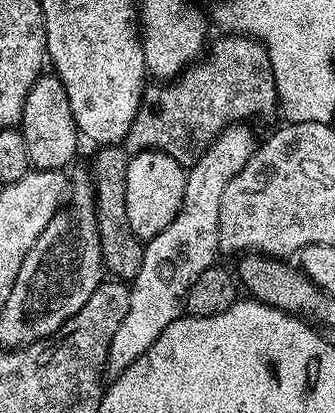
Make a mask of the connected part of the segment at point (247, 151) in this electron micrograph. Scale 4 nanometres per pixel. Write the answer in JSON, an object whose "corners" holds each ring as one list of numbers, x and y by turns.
{"corners":[[249,122,234,123,212,141,210,148,186,172,184,201,176,217,145,244,140,273,129,284,130,308,124,321,120,321,120,329,116,329,116,337,112,337,112,345,108,345,106,371,111,376,128,369,128,365,141,357,154,344,156,337,172,325,172,321,182,318,192,281,204,273,204,269,215,266,217,259,214,258,220,255,218,230,224,189,228,189,228,181,244,169,260,146,250,127,253,126]]}

